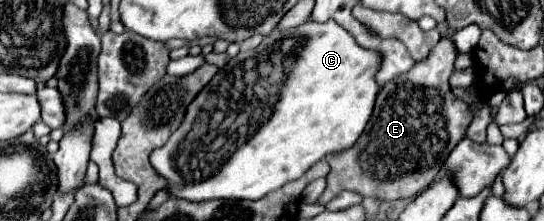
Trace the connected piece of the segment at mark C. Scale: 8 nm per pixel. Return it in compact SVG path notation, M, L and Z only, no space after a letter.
M329 19L325 23L307 21L301 27L293 27L293 31L273 31L271 35L267 35L261 41L259 47L255 47L253 51L245 51L245 53L241 51L235 59L229 59L225 63L225 67L219 69L219 73L209 81L209 85L205 89L201 89L201 93L189 105L181 127L169 137L165 147L159 147L157 151L151 153L151 165L157 169L157 173L161 173L167 179L167 183L169 183L167 189L169 189L171 197L181 197L181 199L187 199L187 201L261 199L269 191L275 191L281 185L285 185L293 179L299 179L311 165L315 165L323 157L327 157L331 153L347 151L349 147L355 145L355 141L363 133L363 129L365 129L365 125L371 117L373 105L375 105L375 97L377 97L377 91L379 91L379 83L377 83L375 77L377 77L379 69L381 69L381 53L361 47L349 35L349 31L345 31L339 23L333 23L333 19Z

